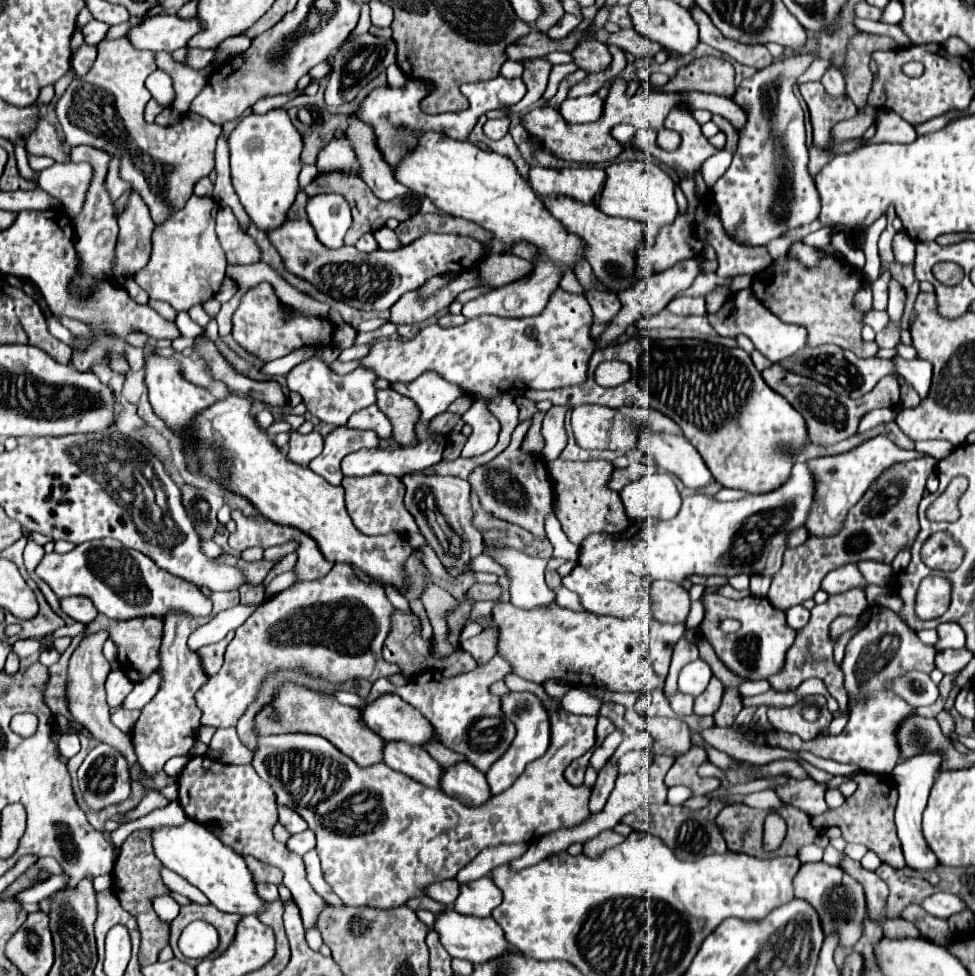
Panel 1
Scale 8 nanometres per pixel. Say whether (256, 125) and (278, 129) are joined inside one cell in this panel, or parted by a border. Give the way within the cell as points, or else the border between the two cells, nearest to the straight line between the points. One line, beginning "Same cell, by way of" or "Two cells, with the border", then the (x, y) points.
Same cell, by way of (269, 119)

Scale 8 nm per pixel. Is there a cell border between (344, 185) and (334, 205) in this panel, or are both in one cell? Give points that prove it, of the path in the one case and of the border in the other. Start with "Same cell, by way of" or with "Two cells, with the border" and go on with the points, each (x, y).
Two cells, with the border (320, 194), (339, 194), (340, 196), (343, 196), (347, 200), (347, 203), (350, 205), (352, 211), (352, 225), (351, 228), (347, 231), (345, 243)

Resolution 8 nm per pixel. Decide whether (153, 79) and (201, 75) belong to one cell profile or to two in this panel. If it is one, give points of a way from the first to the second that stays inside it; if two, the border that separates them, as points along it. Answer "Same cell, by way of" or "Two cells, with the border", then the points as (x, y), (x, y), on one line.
Two cells, with the border (156, 68), (166, 71), (173, 80), (175, 100), (173, 101), (171, 107)

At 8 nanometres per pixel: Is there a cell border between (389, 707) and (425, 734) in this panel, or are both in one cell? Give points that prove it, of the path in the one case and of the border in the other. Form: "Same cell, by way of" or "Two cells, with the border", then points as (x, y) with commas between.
Same cell, by way of (388, 708)

